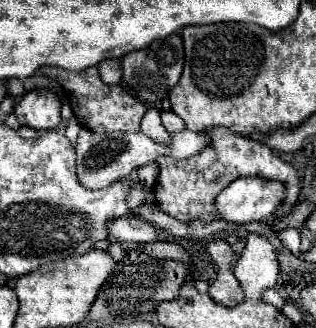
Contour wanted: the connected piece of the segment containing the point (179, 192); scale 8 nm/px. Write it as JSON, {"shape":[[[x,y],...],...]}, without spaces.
{"shape":[[[211,129],[207,131],[207,135],[211,135],[211,147],[207,147],[207,151],[199,153],[197,157],[191,157],[185,161],[173,161],[173,159],[159,161],[161,173],[155,183],[155,197],[159,199],[159,207],[167,215],[185,223],[193,219],[215,221],[217,215],[213,209],[213,201],[237,177],[265,177],[265,179],[283,183],[285,199],[279,205],[279,211],[275,211],[275,217],[279,219],[279,217],[291,215],[299,193],[299,185],[297,185],[297,173],[289,163],[273,155],[273,151],[267,145],[247,139],[243,135],[237,135],[229,129]]]}

